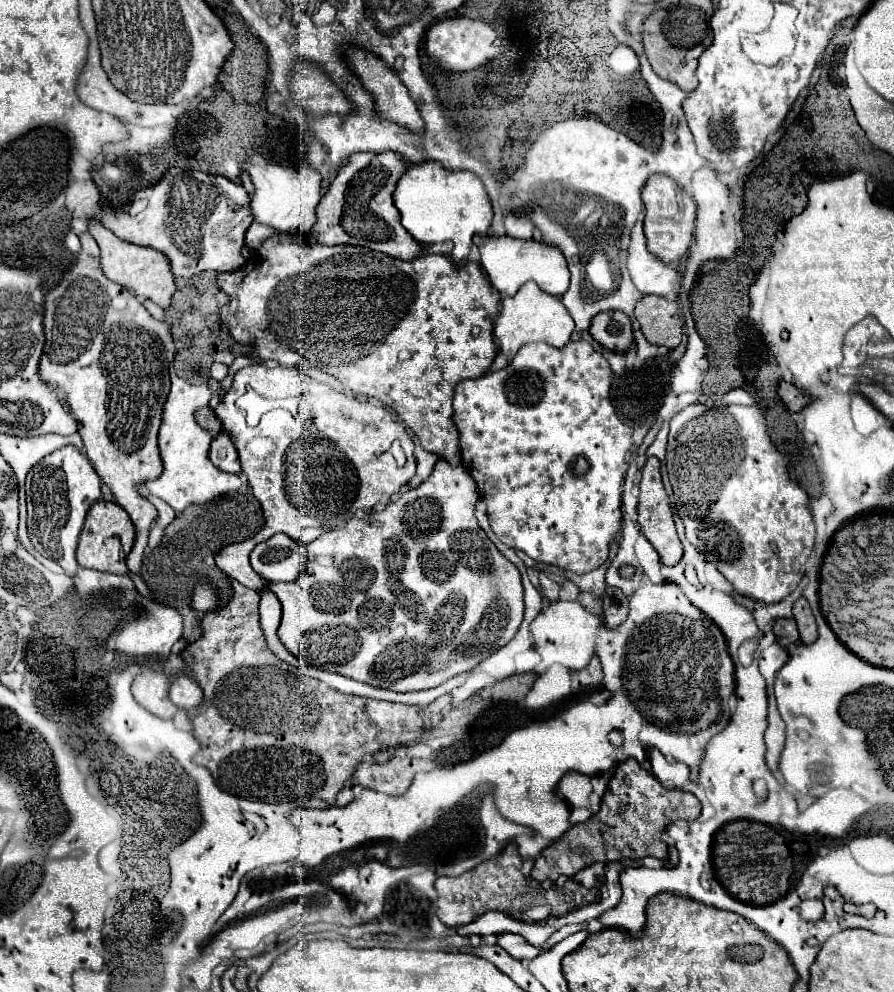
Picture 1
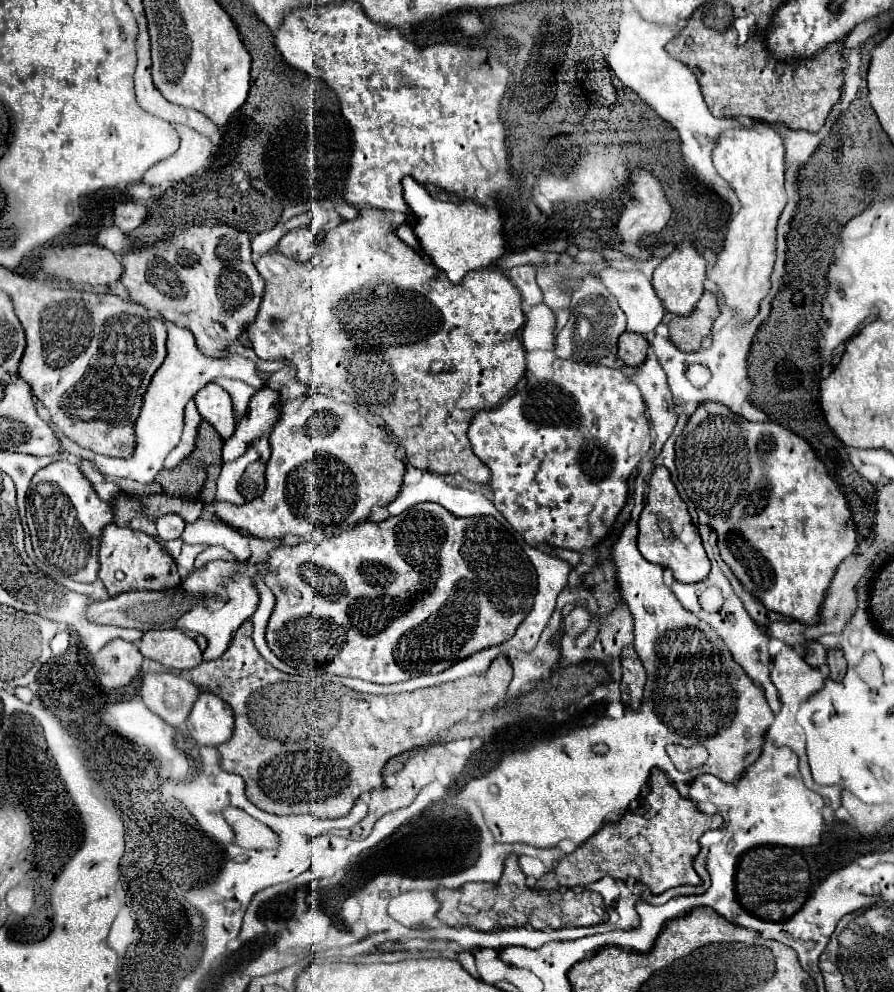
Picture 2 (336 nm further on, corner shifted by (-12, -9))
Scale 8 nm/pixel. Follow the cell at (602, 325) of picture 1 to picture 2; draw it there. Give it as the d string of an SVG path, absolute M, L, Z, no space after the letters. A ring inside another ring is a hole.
M623 333L619 337L619 357L623 359L625 365L631 365L631 367L641 365L647 357L647 349L649 349L649 343L639 333Z

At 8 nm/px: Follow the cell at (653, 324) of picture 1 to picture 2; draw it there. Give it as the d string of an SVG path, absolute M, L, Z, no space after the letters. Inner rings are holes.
M705 291L689 317L673 317L673 321L669 323L671 341L683 351L699 351L703 339L711 333L711 327L719 313L721 311L717 297Z

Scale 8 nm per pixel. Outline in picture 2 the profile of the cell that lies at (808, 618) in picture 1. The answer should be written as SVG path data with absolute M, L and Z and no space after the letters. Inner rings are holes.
M833 649L827 653L827 665L829 665L829 671L831 671L831 679L833 681L839 681L843 679L845 671L847 671L847 663L845 663L845 657L841 653L841 649Z

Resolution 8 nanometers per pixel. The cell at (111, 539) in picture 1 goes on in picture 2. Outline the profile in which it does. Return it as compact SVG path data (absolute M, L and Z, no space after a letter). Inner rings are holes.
M109 523L101 535L99 563L101 563L99 579L103 581L111 597L125 591L133 591L133 589L151 589L151 591L163 589L165 591L181 583L175 561L153 537L141 531L135 531L131 527L117 527L115 523Z

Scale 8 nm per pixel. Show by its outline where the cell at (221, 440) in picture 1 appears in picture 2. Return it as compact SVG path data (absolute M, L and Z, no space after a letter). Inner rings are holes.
M261 387L249 403L247 413L239 419L235 435L225 441L223 445L223 463L235 461L245 453L249 443L257 441L261 435L265 435L273 423L277 423L281 411L279 411L279 391L271 387Z

